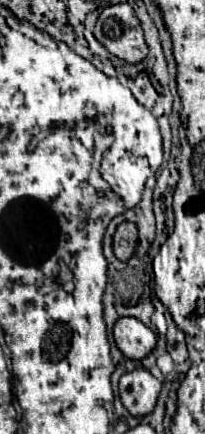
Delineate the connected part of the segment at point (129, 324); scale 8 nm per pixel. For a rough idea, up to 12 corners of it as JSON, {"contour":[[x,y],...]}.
{"contour":[[133,316],[115,322],[113,338],[133,360],[157,344],[155,332]]}

